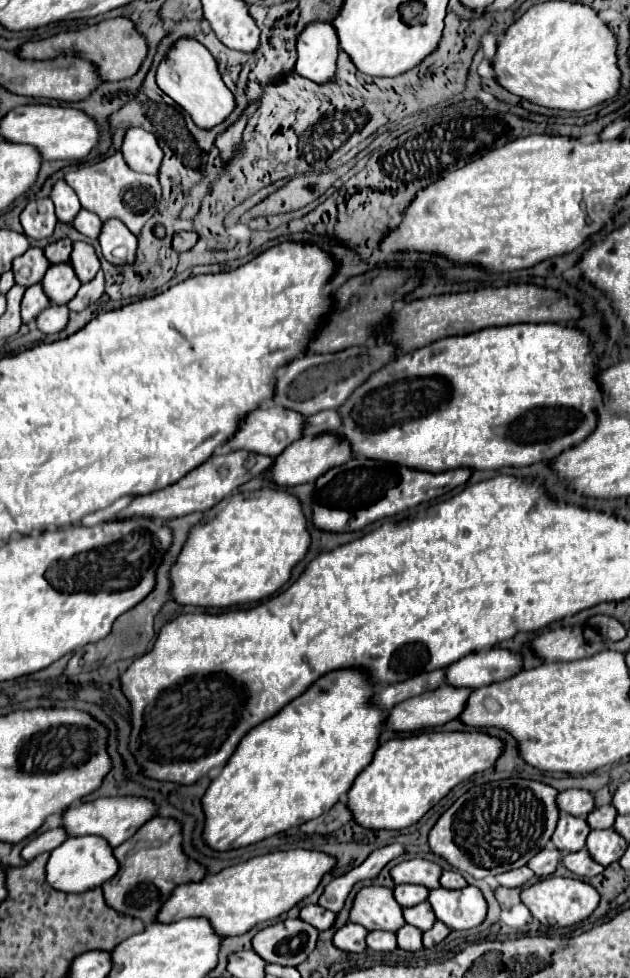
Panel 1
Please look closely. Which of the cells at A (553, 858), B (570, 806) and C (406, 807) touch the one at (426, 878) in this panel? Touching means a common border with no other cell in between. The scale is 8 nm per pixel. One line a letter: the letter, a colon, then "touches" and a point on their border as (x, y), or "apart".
A: apart
B: apart
C: apart

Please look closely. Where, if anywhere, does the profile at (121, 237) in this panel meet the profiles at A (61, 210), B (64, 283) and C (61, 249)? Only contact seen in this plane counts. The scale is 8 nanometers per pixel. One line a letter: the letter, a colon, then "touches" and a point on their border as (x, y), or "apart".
A: apart
B: apart
C: apart

